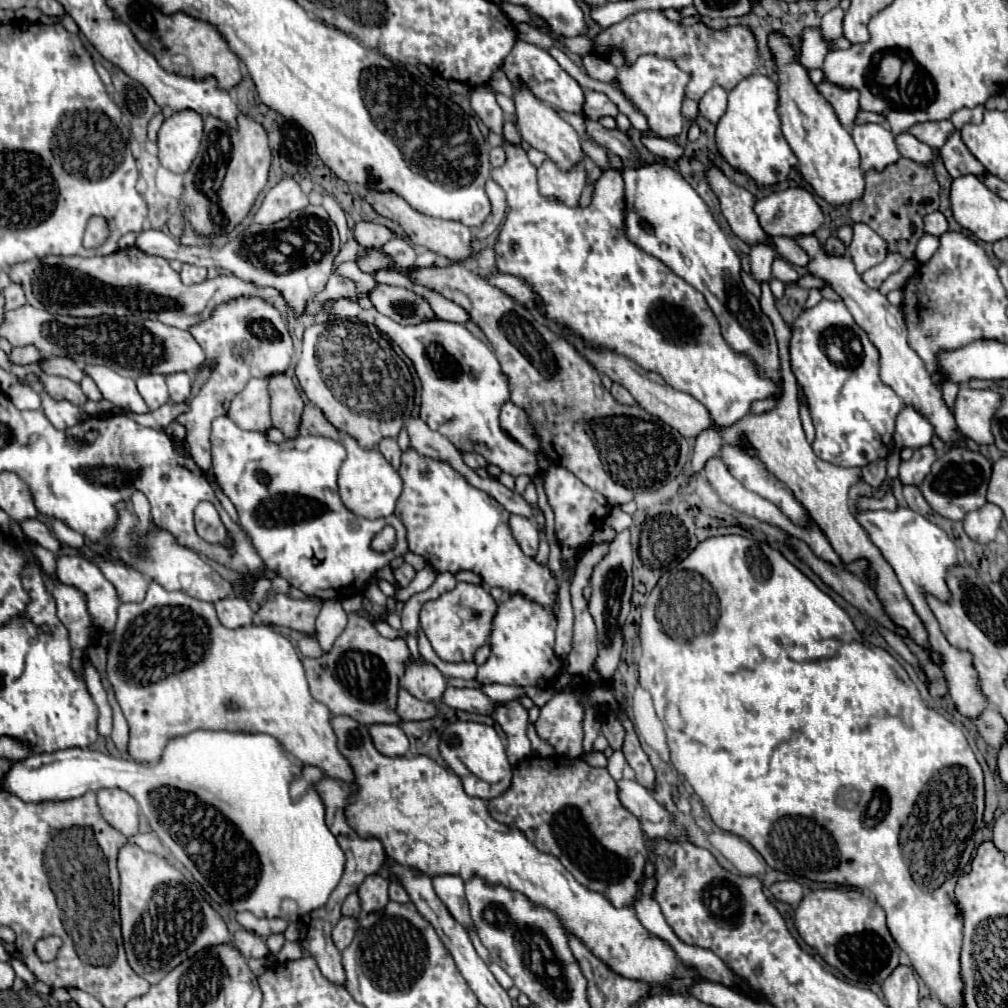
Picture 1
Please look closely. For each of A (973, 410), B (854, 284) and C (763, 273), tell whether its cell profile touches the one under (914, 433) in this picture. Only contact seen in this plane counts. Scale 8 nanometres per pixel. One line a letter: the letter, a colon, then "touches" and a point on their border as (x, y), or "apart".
A: apart
B: touches (923, 414)
C: apart

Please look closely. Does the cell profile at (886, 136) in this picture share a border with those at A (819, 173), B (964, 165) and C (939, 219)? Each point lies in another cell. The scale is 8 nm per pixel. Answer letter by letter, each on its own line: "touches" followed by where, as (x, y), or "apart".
A: touches (857, 149)
B: apart
C: apart

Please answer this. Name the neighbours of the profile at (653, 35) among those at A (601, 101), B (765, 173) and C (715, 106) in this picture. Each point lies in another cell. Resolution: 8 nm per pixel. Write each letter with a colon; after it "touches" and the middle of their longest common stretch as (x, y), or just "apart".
A: apart
B: touches (741, 80)
C: touches (711, 88)

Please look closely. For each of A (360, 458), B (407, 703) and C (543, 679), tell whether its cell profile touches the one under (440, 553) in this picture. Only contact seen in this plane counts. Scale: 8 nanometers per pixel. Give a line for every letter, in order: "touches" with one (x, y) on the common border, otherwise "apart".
A: touches (401, 492)
B: apart
C: touches (533, 600)

